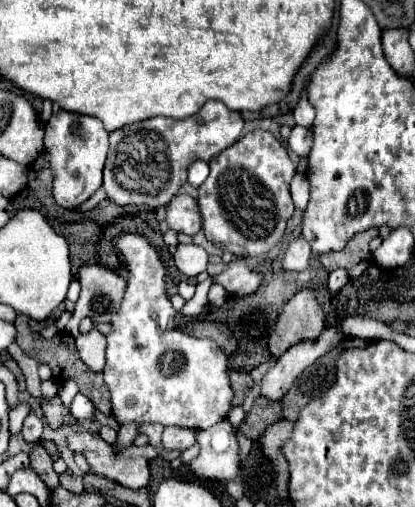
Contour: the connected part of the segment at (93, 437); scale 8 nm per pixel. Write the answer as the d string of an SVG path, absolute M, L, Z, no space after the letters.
M79 430L69 436L69 446L73 452L83 452L87 456L93 474L109 476L127 488L145 488L149 482L149 466L145 458L119 458L97 434Z

